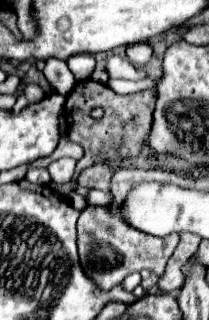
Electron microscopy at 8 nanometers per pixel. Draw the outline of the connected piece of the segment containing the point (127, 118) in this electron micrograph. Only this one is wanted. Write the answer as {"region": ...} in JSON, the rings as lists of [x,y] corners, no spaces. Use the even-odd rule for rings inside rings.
{"region":[[[94,80],[78,82],[76,88],[72,90],[72,94],[66,100],[64,116],[66,116],[66,122],[68,122],[68,138],[84,148],[84,156],[76,164],[76,174],[72,178],[74,182],[68,184],[66,192],[60,192],[60,194],[66,196],[68,192],[72,192],[76,188],[78,174],[84,168],[96,164],[98,160],[114,162],[118,158],[136,156],[142,148],[144,136],[148,134],[148,130],[152,126],[154,102],[156,102],[156,90],[144,90],[144,92],[120,96],[120,94],[114,94],[106,84],[100,84],[100,82],[94,82]],[[96,106],[104,108],[102,118],[92,118],[92,110]]]}

